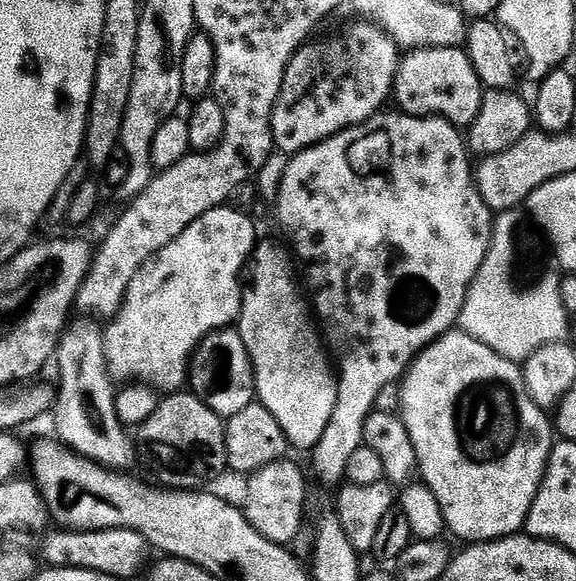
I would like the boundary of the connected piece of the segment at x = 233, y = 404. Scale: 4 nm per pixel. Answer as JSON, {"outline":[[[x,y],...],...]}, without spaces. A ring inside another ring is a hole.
{"outline":[[[239,330],[215,331],[196,346],[188,364],[187,386],[191,394],[198,396],[214,414],[225,421],[234,413],[246,409],[246,405],[257,402],[256,374],[252,368],[252,358]]]}

